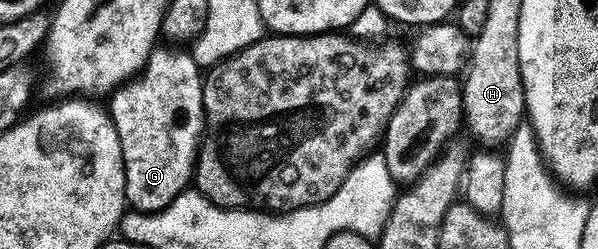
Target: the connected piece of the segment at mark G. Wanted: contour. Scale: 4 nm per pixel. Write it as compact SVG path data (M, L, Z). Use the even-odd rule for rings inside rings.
M157 47L148 56L144 68L132 80L111 94L110 116L122 143L122 159L126 171L126 199L137 213L157 213L165 209L179 193L193 184L196 155L204 131L204 82L201 66L191 52L179 53L176 47Z

